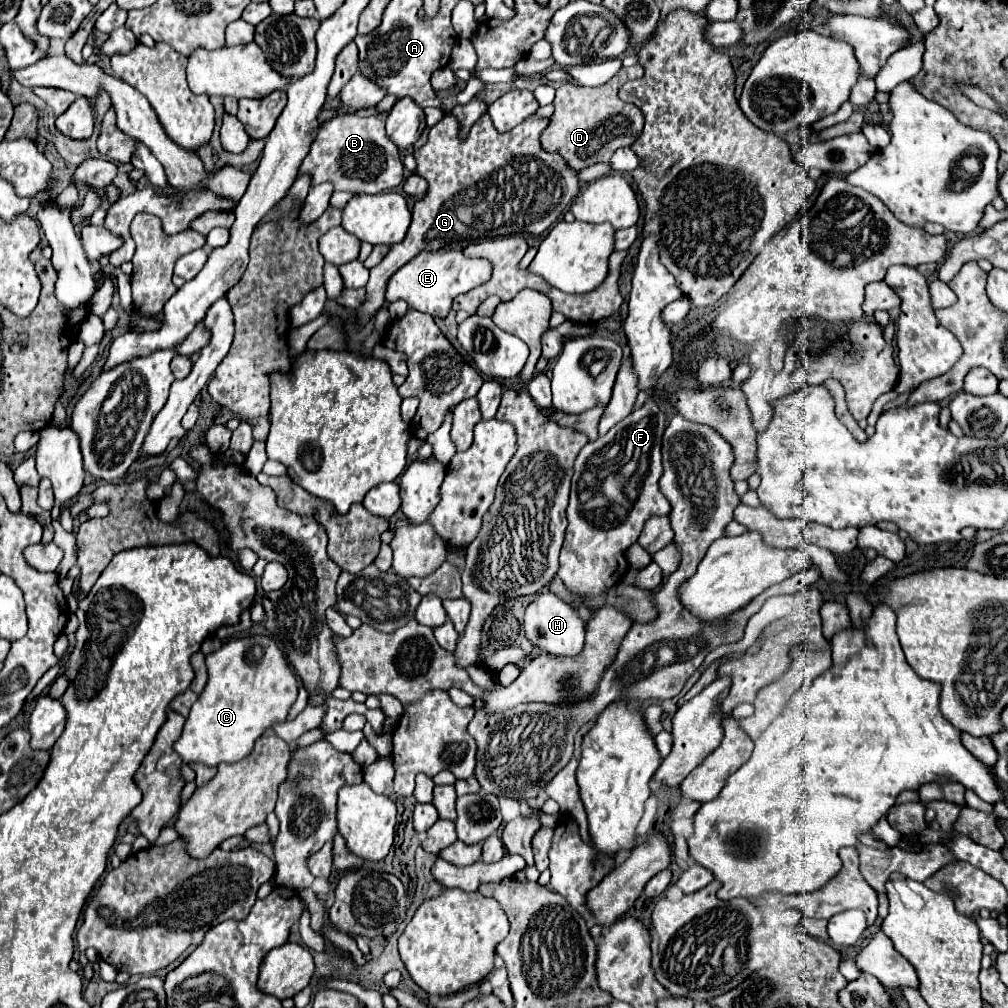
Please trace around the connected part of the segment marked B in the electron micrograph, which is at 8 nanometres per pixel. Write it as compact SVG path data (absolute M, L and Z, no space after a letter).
M347 111L321 123L307 157L301 161L299 175L309 175L311 187L329 181L335 191L381 193L395 189L403 181L403 163L399 149L385 135L383 119L359 117Z

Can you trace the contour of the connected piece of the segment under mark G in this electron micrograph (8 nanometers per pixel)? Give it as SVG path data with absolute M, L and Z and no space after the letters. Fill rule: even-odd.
M485 111L471 127L465 141L457 137L457 119L445 115L431 127L429 139L423 147L415 149L417 175L425 177L429 187L423 199L413 205L413 221L405 239L391 245L389 253L379 265L375 265L367 283L367 301L357 309L361 323L375 315L385 303L385 285L389 277L421 251L449 249L451 243L503 237L523 233L523 227L531 235L541 235L561 219L575 195L579 193L577 171L569 169L567 161L549 153L539 145L539 133L547 119L531 115L515 129L497 133ZM533 203L533 211L531 211Z

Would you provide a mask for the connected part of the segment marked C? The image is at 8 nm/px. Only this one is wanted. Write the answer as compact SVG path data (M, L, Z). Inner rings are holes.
M243 637L225 643L219 651L205 657L209 669L209 681L193 703L191 713L185 721L181 737L173 743L173 751L183 763L203 763L215 767L219 763L235 763L247 757L253 749L255 739L271 727L275 721L285 721L289 707L297 699L297 677L293 675L283 651L269 637Z

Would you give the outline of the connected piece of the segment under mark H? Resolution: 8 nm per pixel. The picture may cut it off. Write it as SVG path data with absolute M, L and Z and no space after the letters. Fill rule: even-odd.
M549 589L539 593L535 601L529 603L525 611L525 635L527 639L539 647L543 653L553 653L553 655L577 655L583 649L585 641L585 621L581 621L581 615L577 613L577 607L571 603L565 603L559 599L555 593Z

